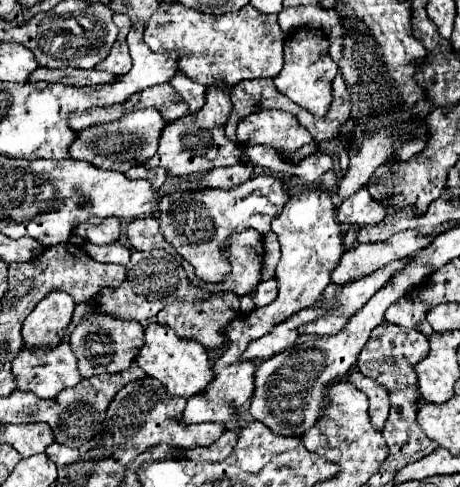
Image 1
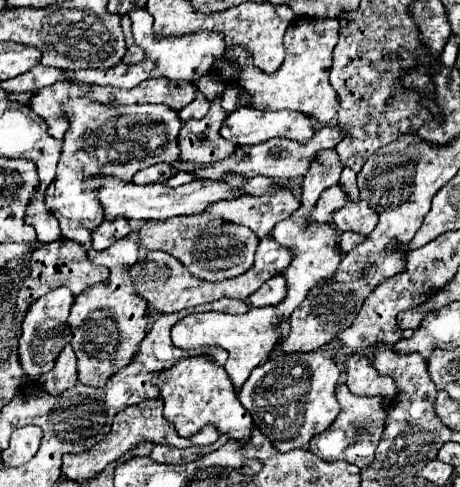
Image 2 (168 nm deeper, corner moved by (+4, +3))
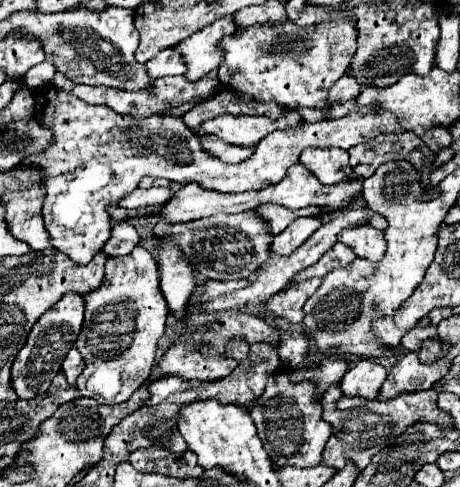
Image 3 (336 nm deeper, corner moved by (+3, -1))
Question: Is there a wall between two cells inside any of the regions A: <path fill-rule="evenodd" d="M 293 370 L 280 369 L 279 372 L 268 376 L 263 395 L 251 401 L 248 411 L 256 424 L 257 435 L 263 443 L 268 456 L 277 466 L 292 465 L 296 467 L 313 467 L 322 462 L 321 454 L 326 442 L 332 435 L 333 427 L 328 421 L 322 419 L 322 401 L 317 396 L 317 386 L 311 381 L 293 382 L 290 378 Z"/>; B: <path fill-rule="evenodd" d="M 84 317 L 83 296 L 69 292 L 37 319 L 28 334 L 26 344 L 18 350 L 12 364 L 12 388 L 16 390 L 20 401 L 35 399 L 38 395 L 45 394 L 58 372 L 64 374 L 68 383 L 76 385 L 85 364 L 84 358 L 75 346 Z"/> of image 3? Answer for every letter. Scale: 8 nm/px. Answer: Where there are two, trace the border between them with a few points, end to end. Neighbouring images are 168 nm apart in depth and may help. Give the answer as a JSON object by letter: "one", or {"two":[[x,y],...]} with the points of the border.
{"A":"one","B":{"two":[[75,346],[64,356],[60,366],[61,371]]}}

